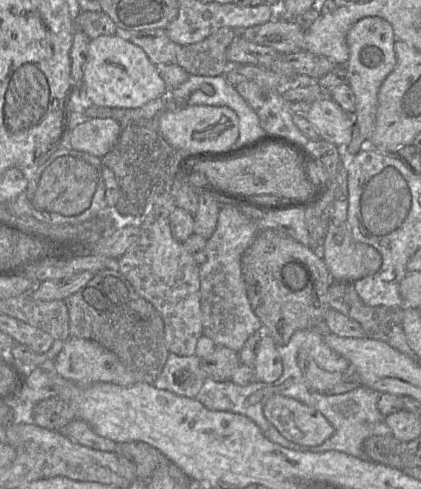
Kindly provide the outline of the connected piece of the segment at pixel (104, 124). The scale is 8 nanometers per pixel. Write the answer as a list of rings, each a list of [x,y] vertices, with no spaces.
[[[112,118],[80,121],[70,133],[72,149],[98,158],[104,157],[116,144],[121,125]]]

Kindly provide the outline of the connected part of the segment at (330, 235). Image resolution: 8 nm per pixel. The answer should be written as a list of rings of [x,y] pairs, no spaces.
[[[348,198],[336,199],[332,206],[326,236],[320,247],[320,255],[324,260],[333,281],[354,282],[363,277],[375,274],[382,265],[380,253],[370,245],[356,241],[347,225]]]

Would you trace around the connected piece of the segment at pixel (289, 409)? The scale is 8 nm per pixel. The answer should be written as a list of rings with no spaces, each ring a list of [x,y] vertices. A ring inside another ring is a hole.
[[[282,395],[269,397],[263,413],[282,436],[300,445],[321,445],[335,432],[320,411]]]

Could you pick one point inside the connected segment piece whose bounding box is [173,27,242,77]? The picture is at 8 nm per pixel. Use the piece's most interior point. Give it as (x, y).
(208, 57)

